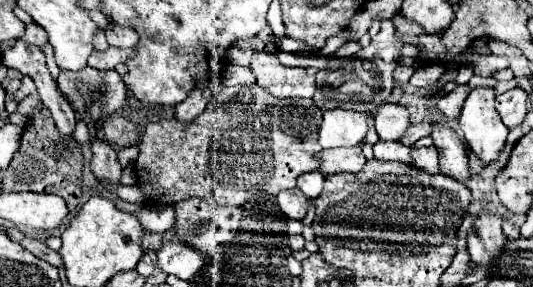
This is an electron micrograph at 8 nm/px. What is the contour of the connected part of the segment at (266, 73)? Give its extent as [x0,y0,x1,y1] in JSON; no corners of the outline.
[250,53,316,97]

